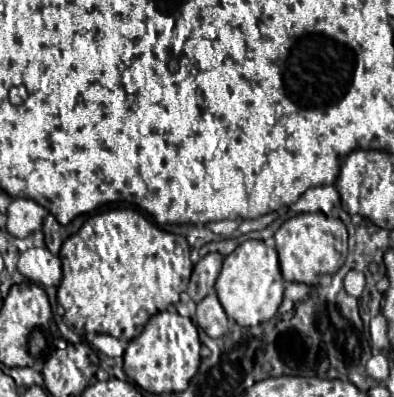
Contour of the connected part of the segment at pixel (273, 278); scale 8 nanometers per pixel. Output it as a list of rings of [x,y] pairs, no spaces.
[[[244,241],[224,259],[222,271],[216,279],[216,293],[228,317],[234,319],[238,325],[254,327],[262,321],[272,319],[284,295],[284,279],[280,273],[278,255],[270,253],[270,247],[264,241]]]

